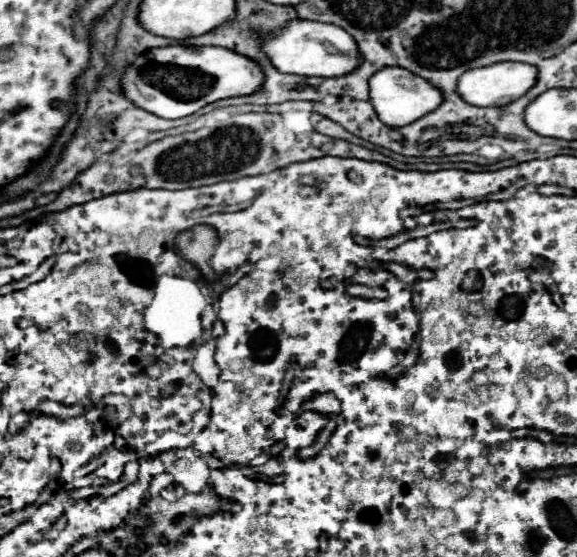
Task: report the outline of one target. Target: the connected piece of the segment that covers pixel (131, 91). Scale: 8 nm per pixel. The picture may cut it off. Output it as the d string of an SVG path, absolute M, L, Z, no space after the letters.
M161 47L151 49L133 59L131 67L123 75L123 91L137 107L163 117L179 119L197 113L201 107L219 99L253 95L261 91L265 73L257 61L223 49L223 47Z

